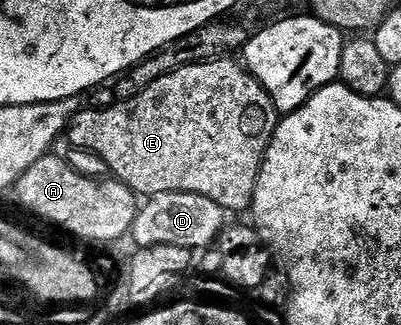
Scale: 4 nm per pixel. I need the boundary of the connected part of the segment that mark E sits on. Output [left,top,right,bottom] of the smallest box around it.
[65,59,281,214]

